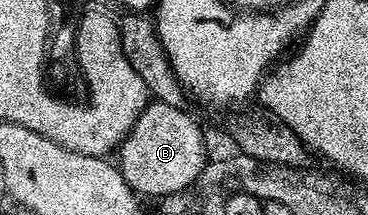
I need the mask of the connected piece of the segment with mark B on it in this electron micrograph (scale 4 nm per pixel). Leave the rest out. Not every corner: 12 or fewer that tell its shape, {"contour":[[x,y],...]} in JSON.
{"contour":[[148,102],[117,166],[140,197],[194,188],[209,159],[187,109]]}

